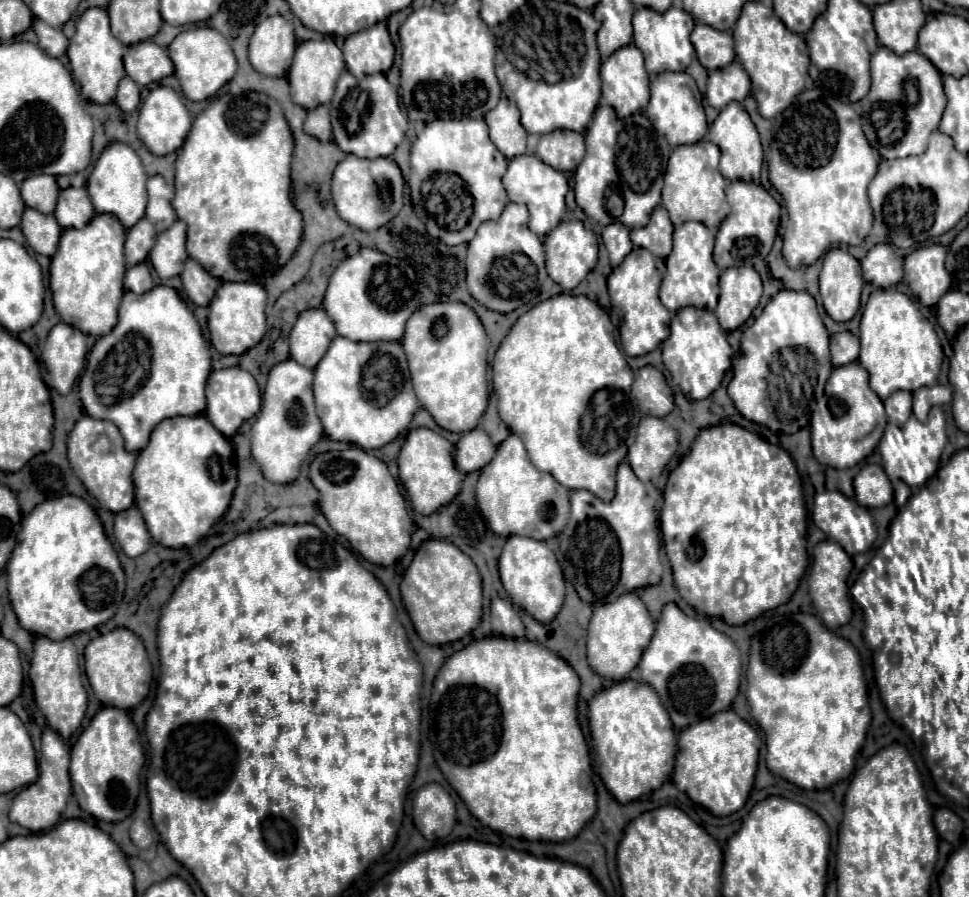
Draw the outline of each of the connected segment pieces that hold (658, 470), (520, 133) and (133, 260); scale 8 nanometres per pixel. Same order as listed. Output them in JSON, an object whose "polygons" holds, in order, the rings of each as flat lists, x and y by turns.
{"polygons":[[[644,416,638,425,634,444,628,450,626,460,634,474,648,482,662,474,666,464,678,450,678,434,662,418]],[[502,98,498,106,484,116,490,128,490,140,506,156,516,158,526,154,528,132,520,124,520,110,508,98]],[[142,218,138,224,126,230,126,244,124,244,124,254,126,254,126,266,134,266,138,262,144,262,150,248,154,246,156,230,150,226,146,218]]]}

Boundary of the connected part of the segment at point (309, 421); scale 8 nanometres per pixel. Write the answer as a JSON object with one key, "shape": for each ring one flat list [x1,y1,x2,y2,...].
{"shape":[[288,358,270,370,258,420,252,424,252,456,260,464,264,476,276,484,288,484,296,480,300,464,308,456,308,450,324,434,322,424,314,408,312,370]]}

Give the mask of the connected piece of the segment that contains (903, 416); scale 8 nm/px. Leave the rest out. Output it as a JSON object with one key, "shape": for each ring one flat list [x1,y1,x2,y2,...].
{"shape":[[898,390,884,400,884,406,886,406,888,422,902,426,912,414,912,394,906,390]]}

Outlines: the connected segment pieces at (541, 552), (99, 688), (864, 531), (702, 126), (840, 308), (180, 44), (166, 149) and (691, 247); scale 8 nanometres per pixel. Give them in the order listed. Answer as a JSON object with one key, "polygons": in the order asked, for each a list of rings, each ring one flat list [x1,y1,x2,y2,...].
{"polygons":[[[510,536,498,558,498,568,510,600,520,608,524,608,538,622,542,624,552,622,552,618,558,614,564,602,564,576,548,544,534,538]],[[114,628,108,634,96,636,86,646,84,658,86,658,86,674,90,686,102,704,122,710,132,710,148,696,152,682,152,666,148,662,142,640,132,630]],[[826,490,816,495,814,499,813,520,816,526,834,542,838,542,850,556,858,552,866,552,870,544,876,540,874,518,868,508,860,506,856,500,846,498,842,492]],[[666,72,666,74,652,76,650,102,644,114,650,118,652,126,658,130,658,134,666,138,666,142,672,148,680,144,694,144,708,130,704,106,702,106,702,94,698,92,694,78,686,72]],[[842,248,828,250,820,272,820,294,832,320,846,322,858,312,862,286,860,262]],[[208,26,180,32,168,46,168,54,174,62,174,74,180,80,184,96,194,102,206,100,208,96,216,94,228,80,232,80,236,72,236,58,230,42,218,30]],[[168,86,152,88,150,94,146,96,146,100,140,106,138,136,144,142,144,146,156,156,164,156,164,154,176,152,182,146,190,126,192,126,192,114,186,110,186,106,182,104,180,96]],[[686,222,674,230,674,250,666,258,668,280,674,282,668,284,668,296,672,298,670,302,674,302,670,310,680,310,686,306,710,308,710,310,716,308,720,268,712,260,714,236,716,236,716,228,702,226,702,222]]]}

